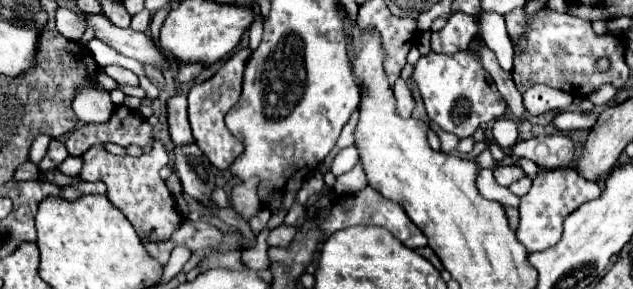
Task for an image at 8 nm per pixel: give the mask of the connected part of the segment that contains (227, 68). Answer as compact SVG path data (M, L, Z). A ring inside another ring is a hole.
M239 48L227 58L221 68L201 84L193 84L189 90L189 124L193 130L193 138L203 154L211 160L211 164L219 170L227 170L229 164L243 152L243 144L225 128L223 116L225 112L239 100L241 80L243 80L243 64L251 56L251 48Z

